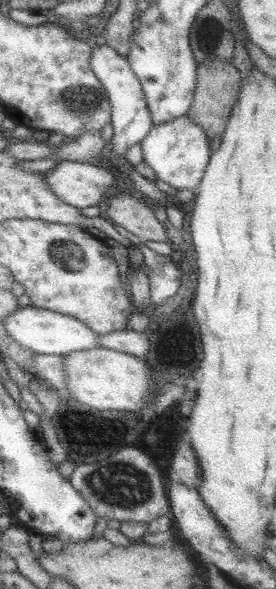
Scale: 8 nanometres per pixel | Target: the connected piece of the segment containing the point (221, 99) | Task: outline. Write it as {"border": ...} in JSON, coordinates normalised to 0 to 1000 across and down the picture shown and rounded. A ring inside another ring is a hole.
{"border":[[[764,100],[721,109],[721,141],[707,154],[707,173],[681,197],[717,212],[732,212],[764,236],[790,229],[804,231],[822,221],[841,190],[862,175],[880,139],[870,119],[848,114],[841,102]]]}

